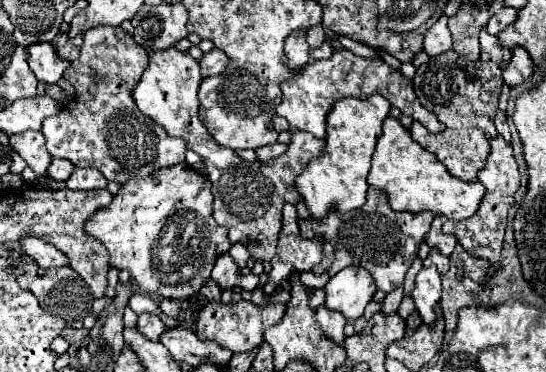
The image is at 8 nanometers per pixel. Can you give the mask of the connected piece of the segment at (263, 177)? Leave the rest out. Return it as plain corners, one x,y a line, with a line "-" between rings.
176,47
148,51
148,57
148,67
132,91
138,109
160,123
170,137
182,137
188,143
188,149
202,157
206,175
212,181
214,219
228,227
230,241
246,245
256,261
270,261
276,255
276,243
282,229
282,207
284,203
300,201
294,179
316,155
322,155
324,141
304,131
292,131
292,143
278,159
266,163
242,161
232,149
220,147
198,119
198,87
202,81
198,61

